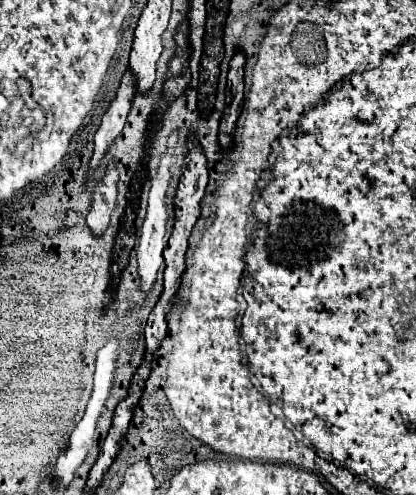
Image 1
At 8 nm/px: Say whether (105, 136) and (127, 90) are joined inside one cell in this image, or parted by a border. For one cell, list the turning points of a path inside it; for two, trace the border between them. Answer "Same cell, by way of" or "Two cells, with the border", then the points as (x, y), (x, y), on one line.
Same cell, by way of (113, 118)

